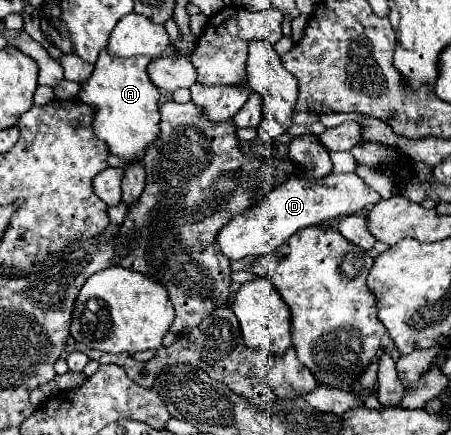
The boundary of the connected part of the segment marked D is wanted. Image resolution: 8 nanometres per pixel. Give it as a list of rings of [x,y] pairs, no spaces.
[[[330,173],[322,179],[288,179],[288,183],[284,183],[284,187],[276,187],[276,191],[272,191],[268,199],[264,199],[264,203],[256,207],[256,211],[234,215],[218,231],[216,243],[230,261],[254,255],[270,255],[296,231],[310,225],[332,225],[336,217],[360,213],[362,209],[378,201],[380,195],[370,189],[356,173]]]

